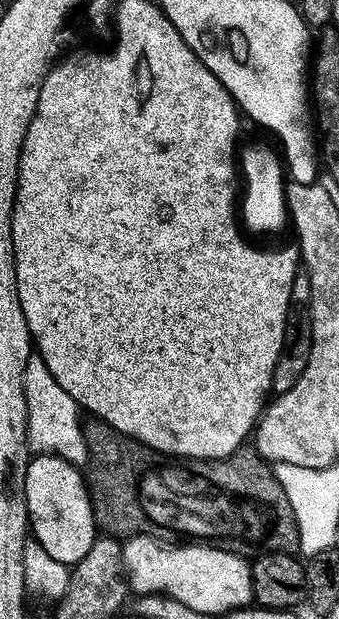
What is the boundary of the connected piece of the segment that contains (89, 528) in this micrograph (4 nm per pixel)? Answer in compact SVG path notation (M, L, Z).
M61 454L34 455L25 475L25 501L29 511L31 536L55 561L78 564L91 550L95 539L93 504L89 501L86 477Z

